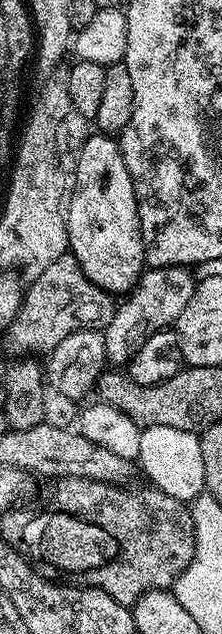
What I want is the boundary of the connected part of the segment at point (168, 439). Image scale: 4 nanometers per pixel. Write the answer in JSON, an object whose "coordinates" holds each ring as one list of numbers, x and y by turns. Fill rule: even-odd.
{"coordinates":[[148,426,140,434,140,454,137,467,149,483,164,494,183,502,193,502,206,492,204,458,200,454,200,436,197,431,176,430,176,426]]}

